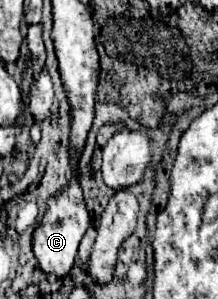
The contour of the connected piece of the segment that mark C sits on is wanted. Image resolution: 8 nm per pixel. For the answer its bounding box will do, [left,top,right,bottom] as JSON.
[33,177,91,279]

